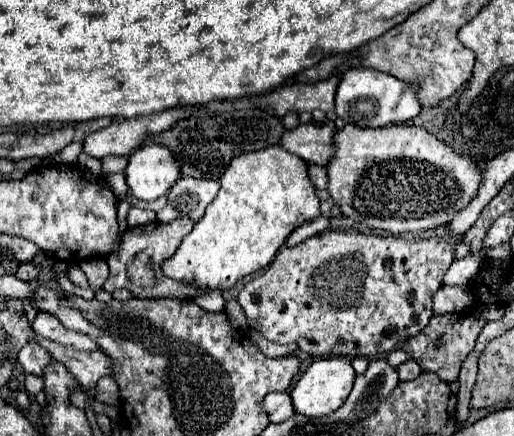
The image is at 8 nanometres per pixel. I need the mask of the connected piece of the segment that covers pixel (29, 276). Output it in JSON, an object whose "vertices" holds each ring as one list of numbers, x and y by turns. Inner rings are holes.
{"vertices":[[30,263,20,265,20,267,16,269,16,277,20,277,20,279,26,281,26,283,32,283,32,281,38,277,38,273,40,273,40,269,34,267,34,265,30,265]]}

